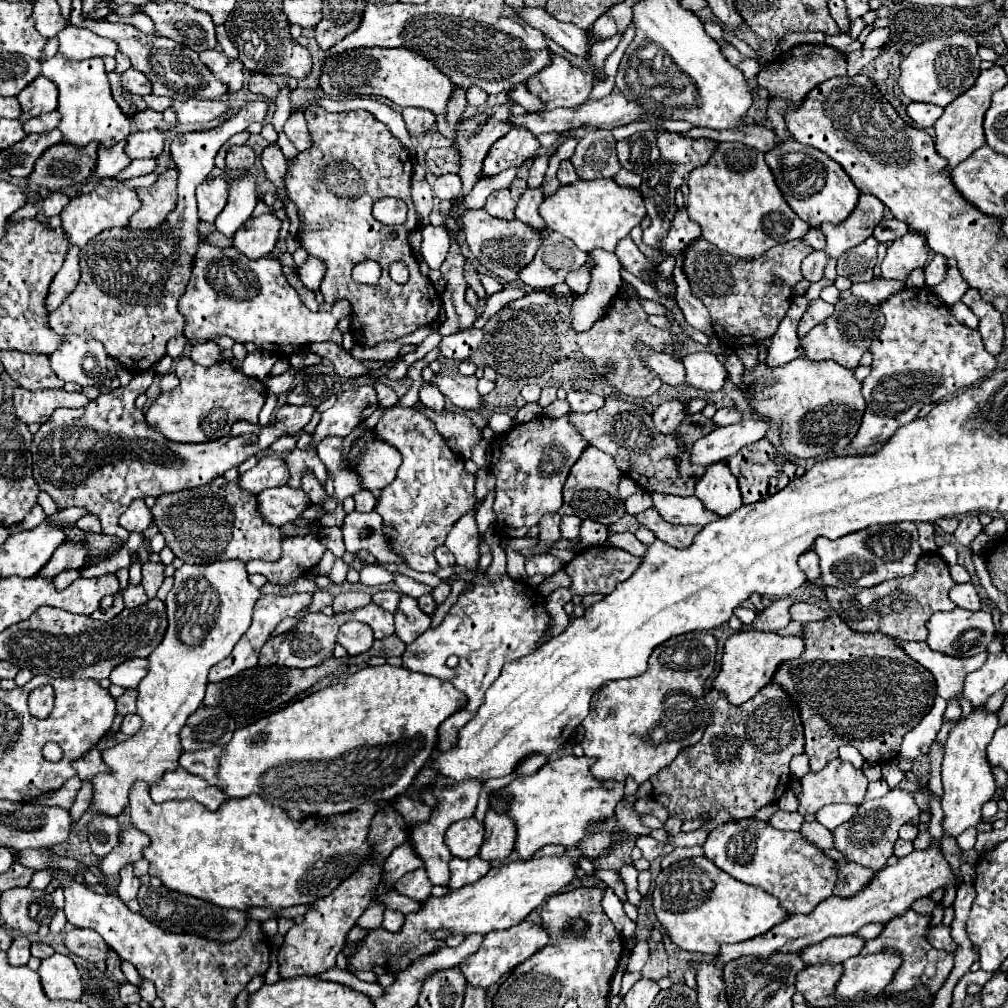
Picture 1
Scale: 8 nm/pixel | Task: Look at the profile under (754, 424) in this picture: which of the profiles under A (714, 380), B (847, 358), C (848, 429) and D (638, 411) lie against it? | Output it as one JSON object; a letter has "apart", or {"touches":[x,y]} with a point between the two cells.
{"A":"apart","B":"apart","C":{"touches":[763,418]},"D":{"touches":[694,444]}}

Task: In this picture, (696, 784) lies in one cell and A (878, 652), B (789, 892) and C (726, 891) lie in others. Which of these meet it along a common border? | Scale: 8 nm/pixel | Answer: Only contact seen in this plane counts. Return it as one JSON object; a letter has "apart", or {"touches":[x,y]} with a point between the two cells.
{"A":{"touches":[799,711]},"B":{"touches":[743,819]},"C":"apart"}

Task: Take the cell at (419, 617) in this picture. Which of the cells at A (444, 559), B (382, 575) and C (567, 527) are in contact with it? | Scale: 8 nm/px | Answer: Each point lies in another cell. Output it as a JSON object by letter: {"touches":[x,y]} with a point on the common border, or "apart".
{"A":"apart","B":"apart","C":"apart"}

